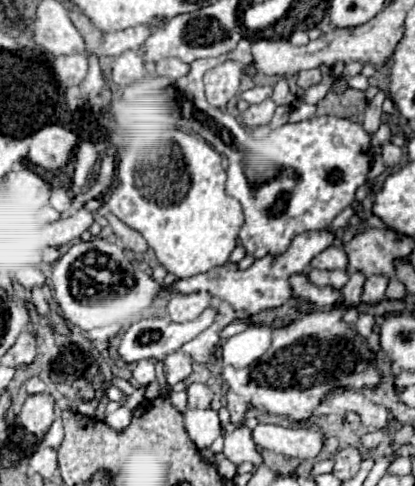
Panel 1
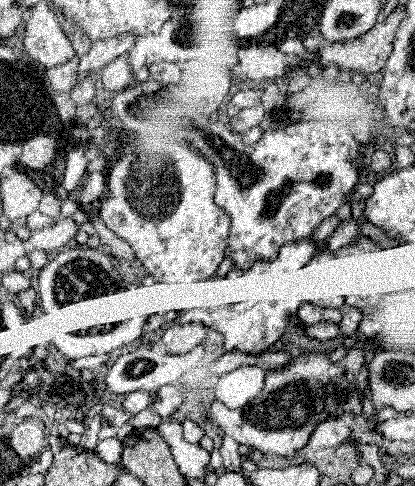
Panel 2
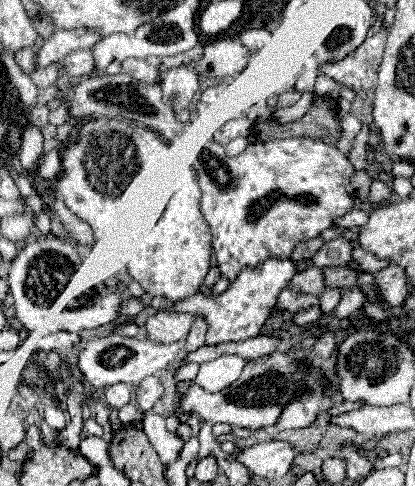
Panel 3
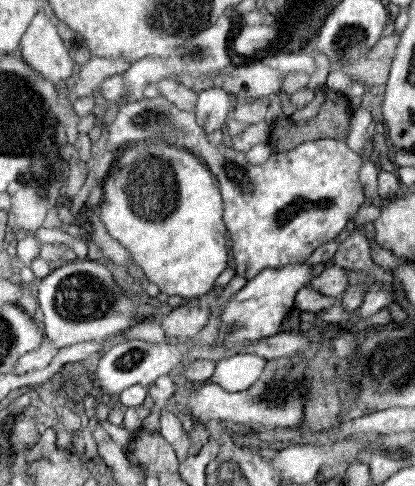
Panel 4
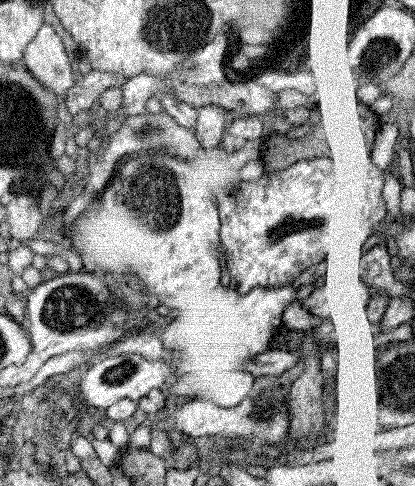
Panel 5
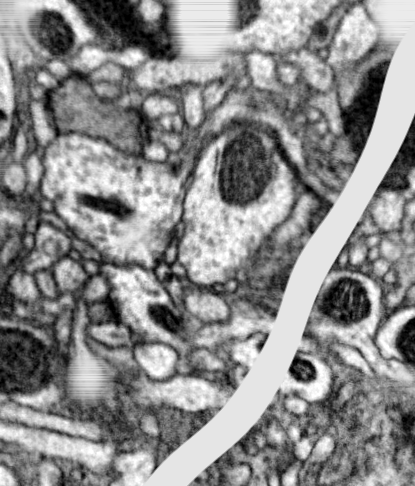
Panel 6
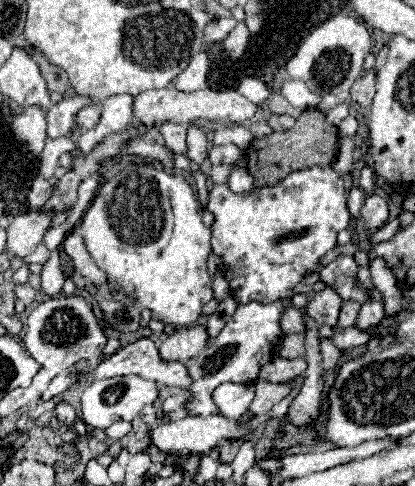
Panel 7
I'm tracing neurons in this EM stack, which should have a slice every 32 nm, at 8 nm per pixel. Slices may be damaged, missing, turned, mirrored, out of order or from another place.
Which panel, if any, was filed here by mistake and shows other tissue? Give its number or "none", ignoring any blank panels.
none

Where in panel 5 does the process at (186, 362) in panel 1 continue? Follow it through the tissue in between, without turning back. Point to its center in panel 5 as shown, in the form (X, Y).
(154, 402)

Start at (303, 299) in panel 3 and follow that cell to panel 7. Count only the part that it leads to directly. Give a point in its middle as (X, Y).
(292, 323)

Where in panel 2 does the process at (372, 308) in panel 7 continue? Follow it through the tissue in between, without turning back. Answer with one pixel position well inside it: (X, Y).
(373, 324)

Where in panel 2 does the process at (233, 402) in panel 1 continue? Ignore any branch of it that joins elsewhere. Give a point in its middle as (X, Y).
(231, 458)

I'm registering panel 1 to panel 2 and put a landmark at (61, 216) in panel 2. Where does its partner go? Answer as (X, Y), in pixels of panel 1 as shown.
(72, 210)

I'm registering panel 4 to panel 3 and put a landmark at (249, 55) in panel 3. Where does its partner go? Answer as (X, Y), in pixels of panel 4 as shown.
(287, 78)

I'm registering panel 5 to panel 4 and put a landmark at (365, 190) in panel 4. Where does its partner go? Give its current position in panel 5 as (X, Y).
(387, 206)

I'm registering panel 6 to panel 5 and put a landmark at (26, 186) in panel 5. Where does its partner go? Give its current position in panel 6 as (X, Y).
(390, 181)

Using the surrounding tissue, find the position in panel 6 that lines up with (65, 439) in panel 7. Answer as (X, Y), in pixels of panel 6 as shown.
(350, 414)

